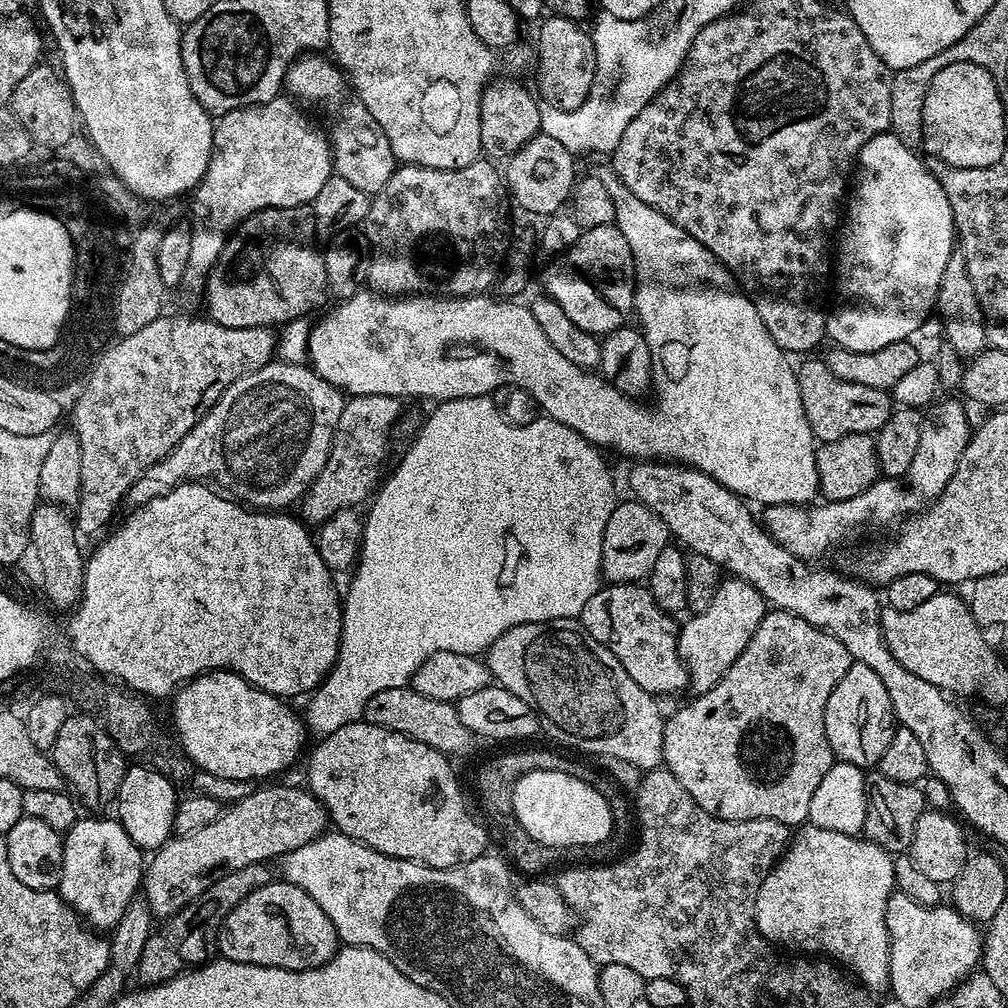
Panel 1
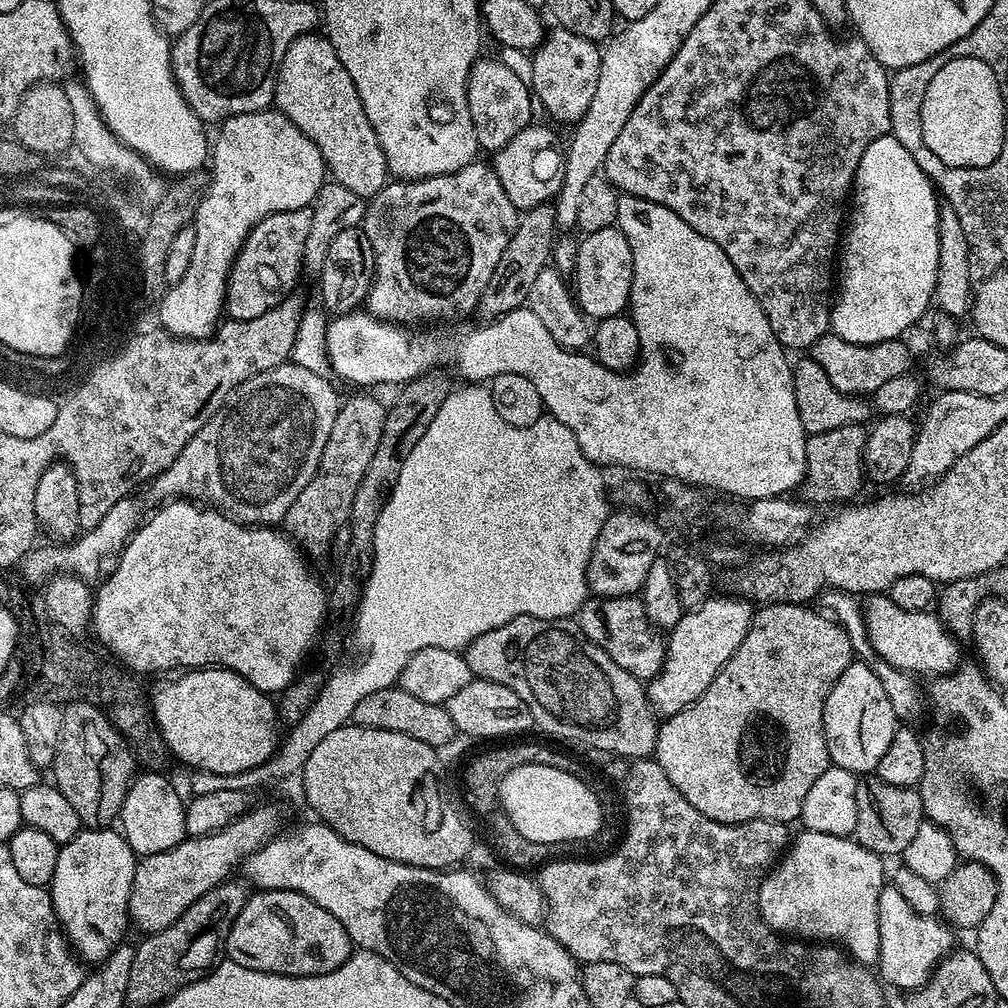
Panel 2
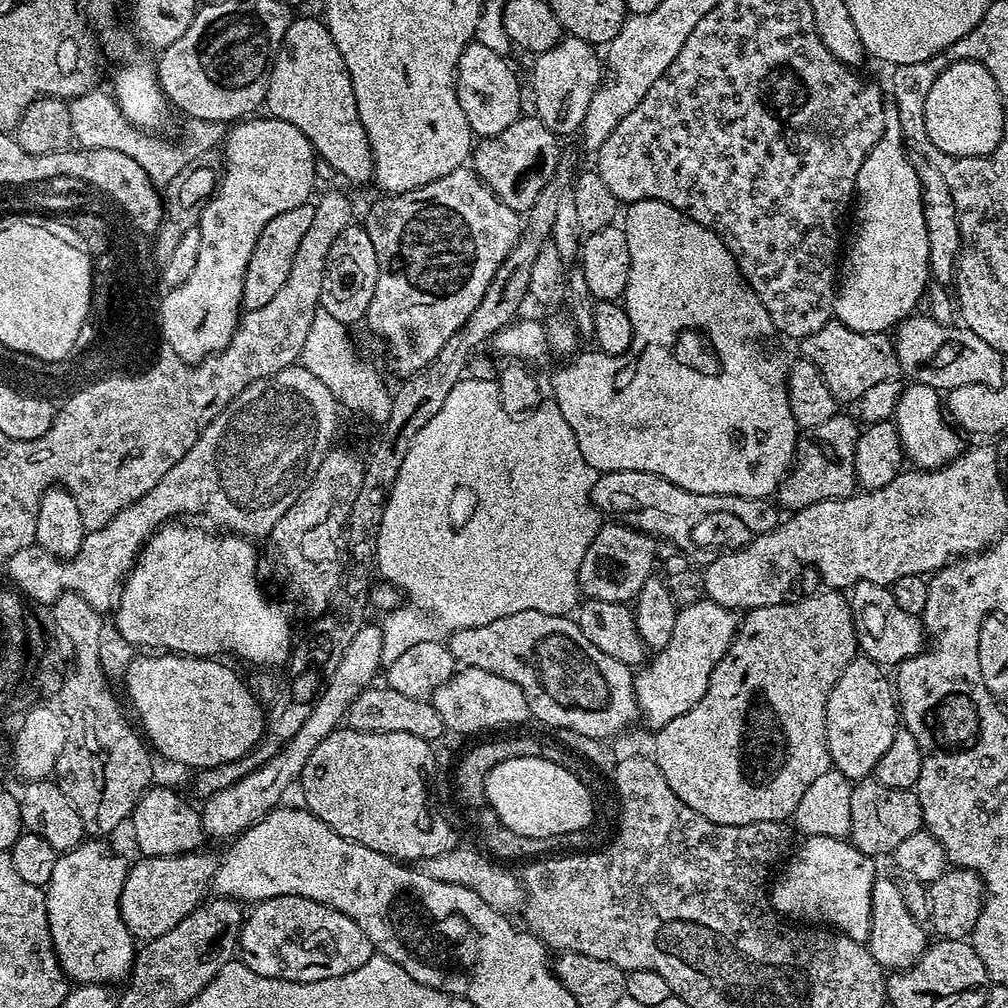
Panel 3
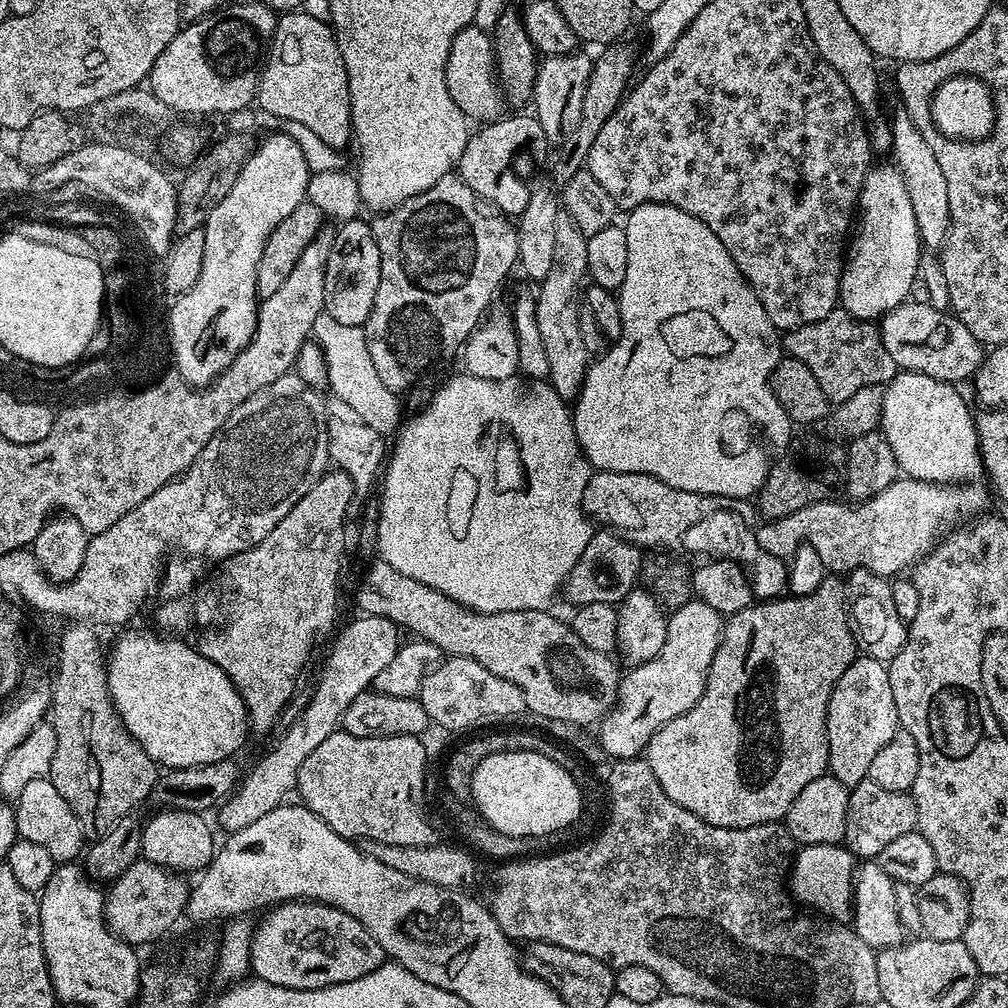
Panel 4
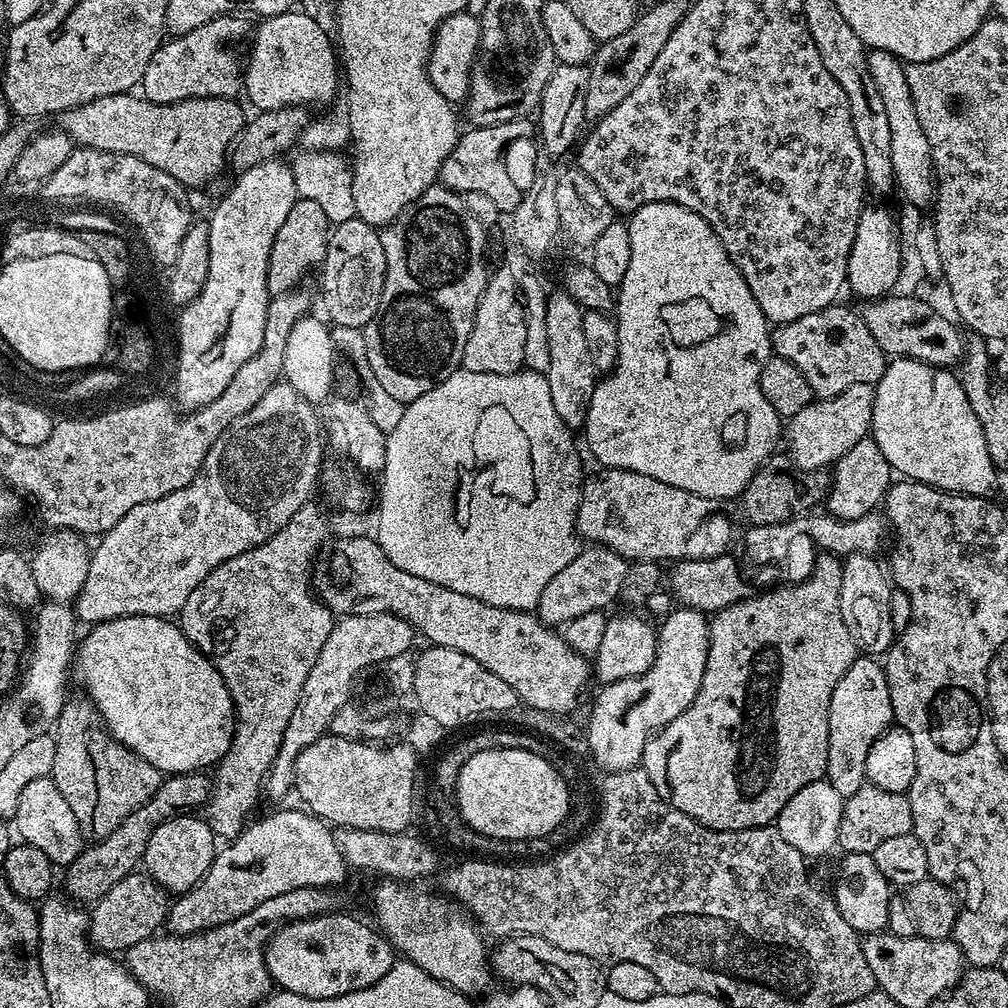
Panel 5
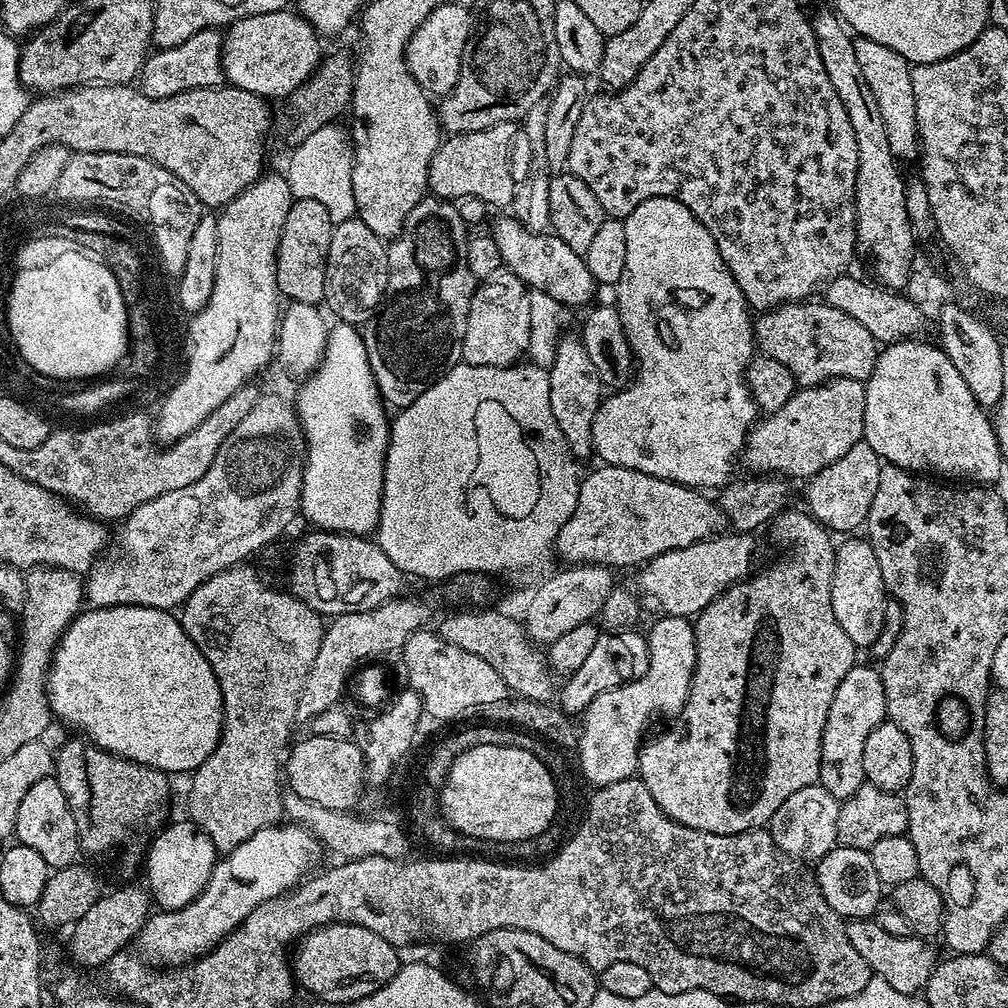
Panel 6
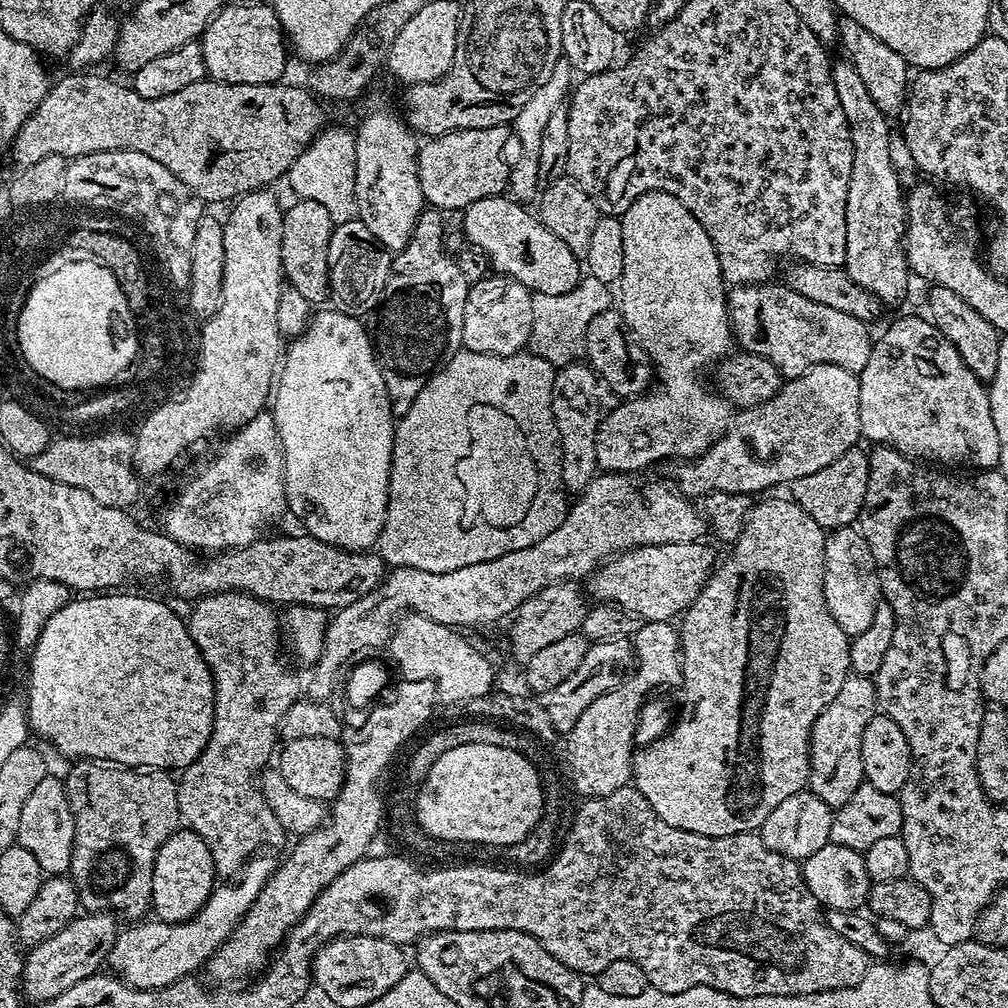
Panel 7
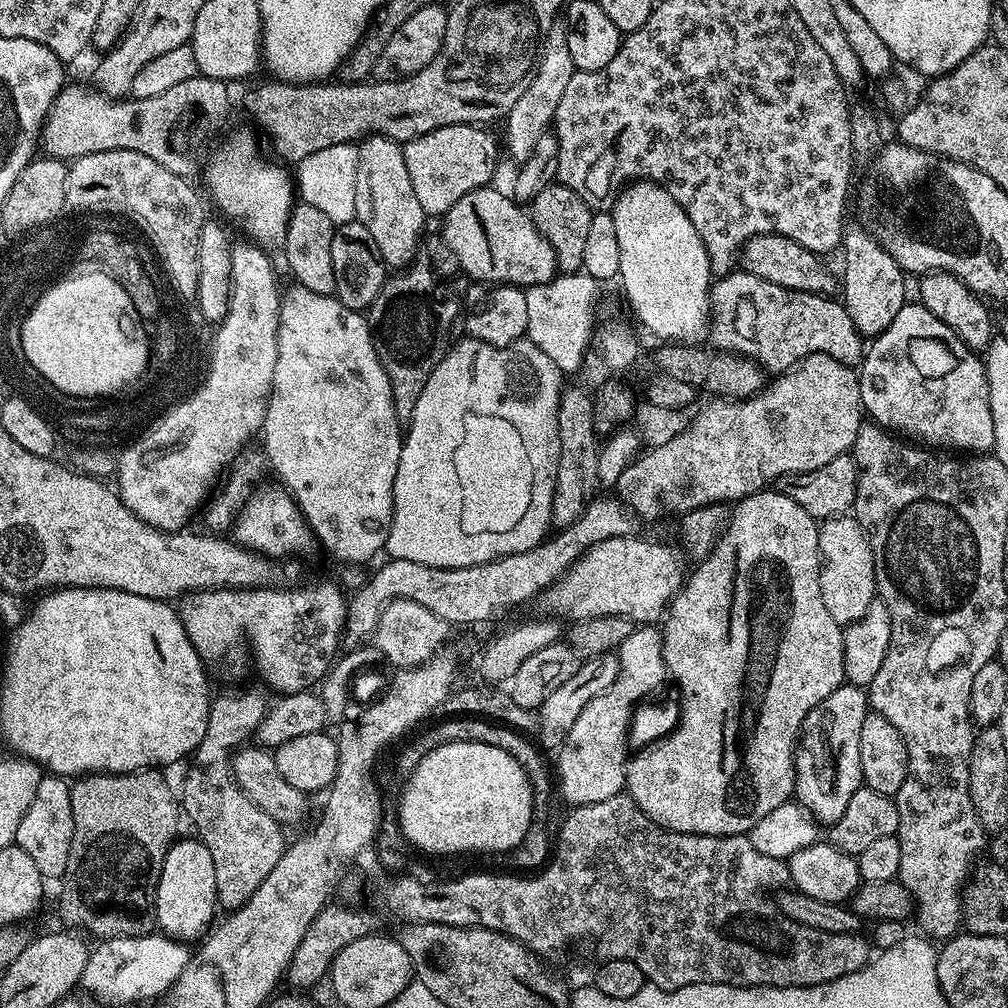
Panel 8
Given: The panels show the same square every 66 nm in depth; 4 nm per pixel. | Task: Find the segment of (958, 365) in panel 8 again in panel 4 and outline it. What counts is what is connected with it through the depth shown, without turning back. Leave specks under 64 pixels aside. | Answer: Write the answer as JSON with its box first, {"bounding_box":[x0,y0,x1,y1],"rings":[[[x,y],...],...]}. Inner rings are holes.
{"bounding_box":[879,370,985,484],"rings":[[[903,370],[897,371],[896,377],[888,381],[884,388],[879,431],[883,432],[890,450],[894,450],[897,469],[907,479],[925,480],[927,484],[963,484],[979,481],[985,475],[980,460],[976,417],[973,409],[968,409],[967,402],[960,397],[960,390],[955,384],[930,378],[930,374]]]}

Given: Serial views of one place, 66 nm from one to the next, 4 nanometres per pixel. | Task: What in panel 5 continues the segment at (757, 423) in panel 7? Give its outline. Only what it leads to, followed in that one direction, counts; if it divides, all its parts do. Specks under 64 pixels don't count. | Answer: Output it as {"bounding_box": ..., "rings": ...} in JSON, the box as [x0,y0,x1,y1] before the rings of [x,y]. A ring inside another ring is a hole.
{"bounding_box":[786,384,875,472],"rings":[[[859,384],[850,386],[850,390],[842,390],[842,394],[834,398],[817,399],[798,410],[798,414],[791,416],[786,424],[786,452],[792,463],[804,472],[819,472],[835,465],[837,460],[869,435],[875,397],[873,385]]]}

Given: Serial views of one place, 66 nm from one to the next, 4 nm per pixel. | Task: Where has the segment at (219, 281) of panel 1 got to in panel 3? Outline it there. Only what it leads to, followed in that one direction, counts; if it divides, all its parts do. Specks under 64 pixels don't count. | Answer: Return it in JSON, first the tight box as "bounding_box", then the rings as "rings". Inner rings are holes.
{"bounding_box":[242,203,315,312],"rings":[[[315,203],[294,206],[294,210],[286,210],[286,214],[278,214],[278,218],[270,218],[258,234],[258,242],[246,266],[246,278],[242,286],[243,307],[249,312],[258,310],[258,306],[266,306],[282,286],[286,286],[286,278],[290,278],[290,266],[294,266],[294,254],[298,254],[298,246],[306,234],[310,221],[314,218]]]}

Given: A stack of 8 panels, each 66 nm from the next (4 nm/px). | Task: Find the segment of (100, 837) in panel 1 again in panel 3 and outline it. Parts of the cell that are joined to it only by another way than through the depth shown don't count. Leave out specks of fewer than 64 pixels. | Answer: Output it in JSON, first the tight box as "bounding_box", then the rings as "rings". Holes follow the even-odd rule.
{"bounding_box":[44,838,138,986],"rings":[[[100,838],[85,839],[77,848],[71,848],[68,852],[62,852],[57,855],[54,862],[54,874],[50,878],[50,882],[46,885],[44,897],[46,898],[46,914],[48,915],[48,925],[50,926],[50,938],[52,945],[56,951],[56,957],[60,963],[60,969],[69,981],[81,984],[103,984],[105,986],[115,985],[115,980],[119,982],[127,981],[128,975],[132,972],[132,959],[135,958],[138,948],[134,943],[134,937],[130,934],[130,930],[126,926],[126,922],[122,922],[122,914],[120,913],[120,895],[122,894],[122,886],[126,882],[126,874],[130,867],[129,861],[124,861],[114,849]]]}

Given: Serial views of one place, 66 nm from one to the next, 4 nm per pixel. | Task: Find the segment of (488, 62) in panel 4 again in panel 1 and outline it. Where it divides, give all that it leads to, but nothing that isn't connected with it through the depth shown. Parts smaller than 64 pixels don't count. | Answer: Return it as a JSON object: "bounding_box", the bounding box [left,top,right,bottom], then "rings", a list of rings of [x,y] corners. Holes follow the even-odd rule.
{"bounding_box":[480,79,542,162],"rings":[[[500,79],[485,84],[480,99],[480,151],[493,162],[508,161],[526,142],[533,140],[540,132],[542,115],[541,105],[531,91],[528,93],[516,80]]]}

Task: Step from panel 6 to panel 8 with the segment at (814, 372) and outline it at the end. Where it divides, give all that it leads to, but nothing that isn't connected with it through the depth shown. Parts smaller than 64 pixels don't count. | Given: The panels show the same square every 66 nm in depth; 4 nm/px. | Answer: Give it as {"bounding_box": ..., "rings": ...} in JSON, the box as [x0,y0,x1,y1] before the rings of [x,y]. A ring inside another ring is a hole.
{"bounding_box":[707,270,866,374],"rings":[[[733,270],[721,276],[713,283],[712,311],[707,339],[712,340],[711,347],[724,350],[731,340],[740,340],[738,351],[742,356],[749,356],[756,361],[765,373],[783,374],[795,368],[800,361],[810,354],[826,354],[838,362],[849,366],[859,365],[866,351],[865,337],[854,326],[850,314],[843,303],[832,296],[819,296],[813,292],[786,290],[786,286],[774,286],[774,282],[766,282],[766,278],[755,276],[743,270]]]}

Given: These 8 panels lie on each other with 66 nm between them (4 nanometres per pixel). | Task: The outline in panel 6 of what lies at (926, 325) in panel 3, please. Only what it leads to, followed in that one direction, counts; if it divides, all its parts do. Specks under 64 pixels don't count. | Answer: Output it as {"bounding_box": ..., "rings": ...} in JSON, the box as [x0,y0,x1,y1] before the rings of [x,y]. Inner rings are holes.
{"bounding_box":[823,274,926,346],"rings":[[[845,274],[831,280],[823,289],[823,303],[834,306],[834,310],[842,310],[842,314],[850,314],[850,318],[855,318],[861,326],[866,326],[866,330],[870,330],[876,341],[884,346],[895,340],[907,340],[919,333],[916,331],[926,323],[926,317],[913,300],[899,291],[885,288],[876,282],[867,284],[852,275]]]}

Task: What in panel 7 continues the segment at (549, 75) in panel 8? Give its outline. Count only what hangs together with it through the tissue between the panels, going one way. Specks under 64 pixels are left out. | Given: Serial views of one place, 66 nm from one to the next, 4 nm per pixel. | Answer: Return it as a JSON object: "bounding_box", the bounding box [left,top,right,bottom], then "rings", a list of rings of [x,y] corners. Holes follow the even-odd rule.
{"bounding_box":[510,58,574,202],"rings":[[[561,58],[552,67],[550,78],[546,78],[546,82],[542,82],[542,86],[538,86],[538,90],[534,90],[534,94],[530,94],[530,98],[522,106],[522,110],[518,110],[514,121],[514,144],[520,147],[520,153],[516,156],[516,164],[514,160],[510,168],[511,199],[521,202],[537,199],[538,184],[536,188],[536,182],[539,183],[542,178],[538,166],[538,150],[542,146],[542,134],[546,131],[546,122],[550,122],[554,110],[558,110],[565,103],[574,84],[572,76],[574,77],[574,70],[569,66],[567,60]]]}

